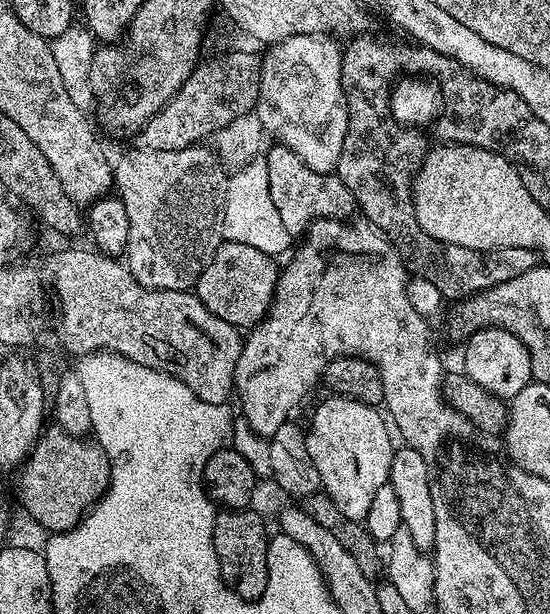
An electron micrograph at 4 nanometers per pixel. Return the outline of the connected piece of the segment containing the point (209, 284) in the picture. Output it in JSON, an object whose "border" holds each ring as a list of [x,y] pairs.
{"border":[[[223,240],[198,275],[196,295],[216,318],[224,318],[224,322],[239,330],[249,330],[269,313],[274,302],[274,286],[280,271],[278,263],[275,257],[264,254],[264,250],[256,250],[256,246]]]}

